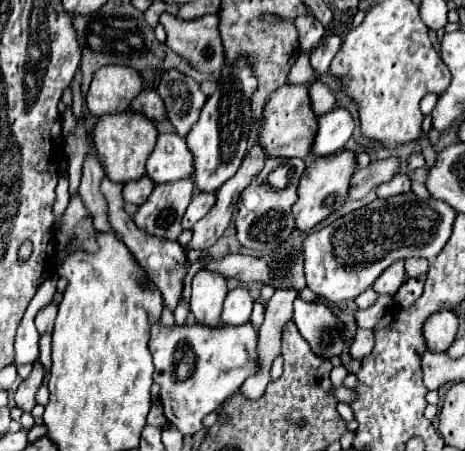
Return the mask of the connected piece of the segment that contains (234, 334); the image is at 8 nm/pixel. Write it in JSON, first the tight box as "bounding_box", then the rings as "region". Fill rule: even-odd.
{"bounding_box":[149,323,259,435],"region":[[[221,323],[217,329],[209,329],[203,325],[153,325],[149,347],[155,363],[155,381],[161,385],[161,403],[167,421],[175,425],[183,435],[195,435],[203,427],[201,423],[205,415],[219,409],[225,399],[239,391],[247,377],[259,371],[259,361],[255,361],[257,339],[259,331],[253,327],[253,323],[235,327]],[[179,343],[191,343],[195,351],[195,371],[185,381],[175,379],[175,351]]]}

